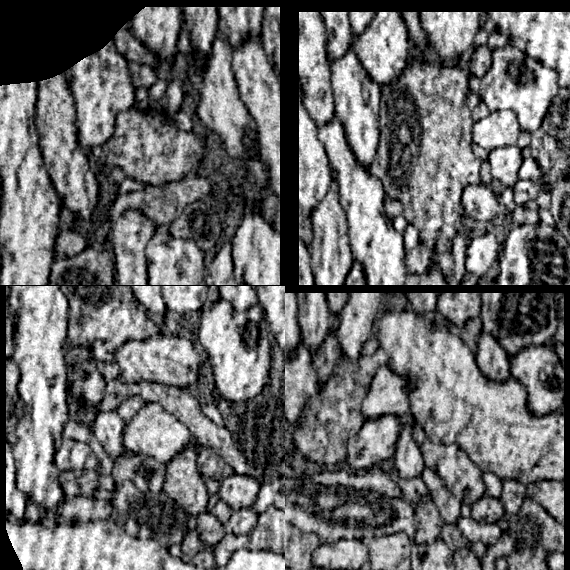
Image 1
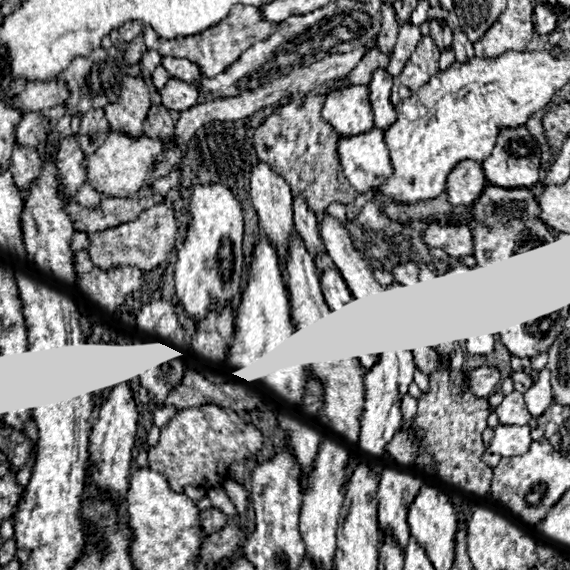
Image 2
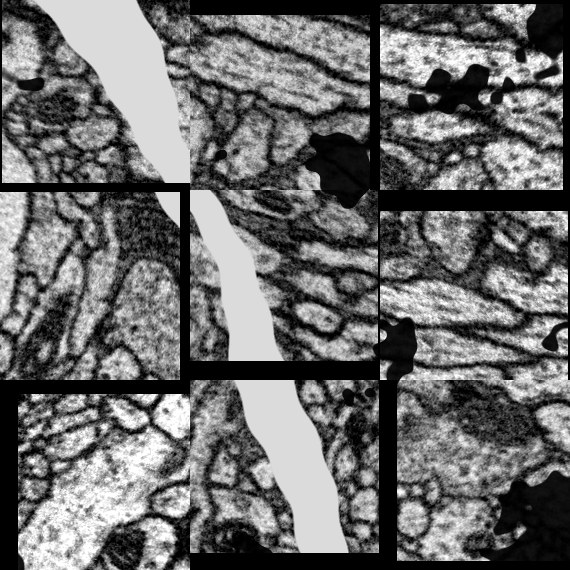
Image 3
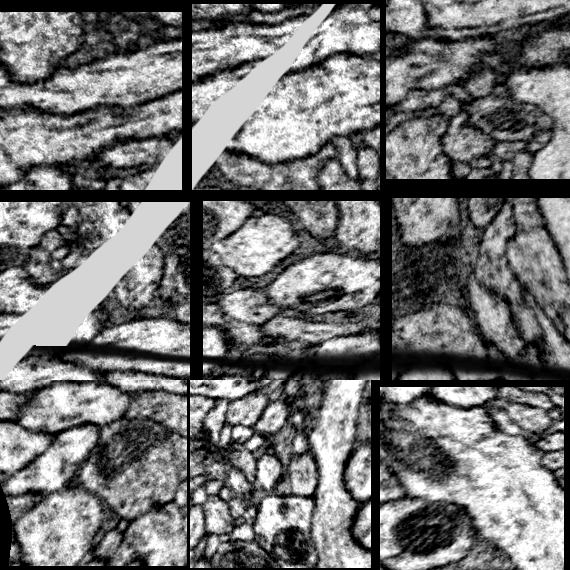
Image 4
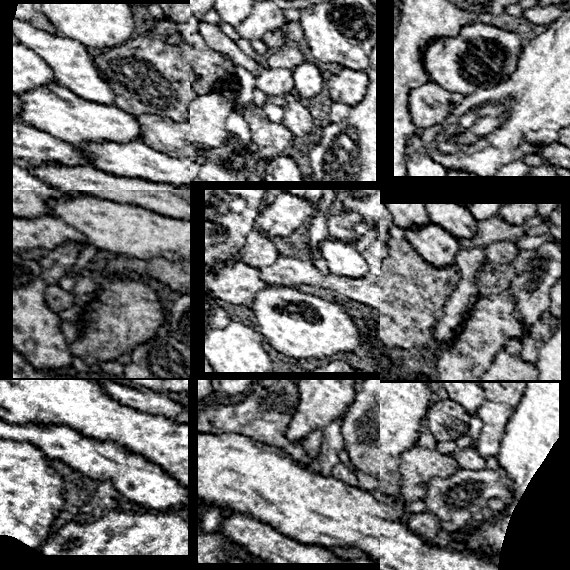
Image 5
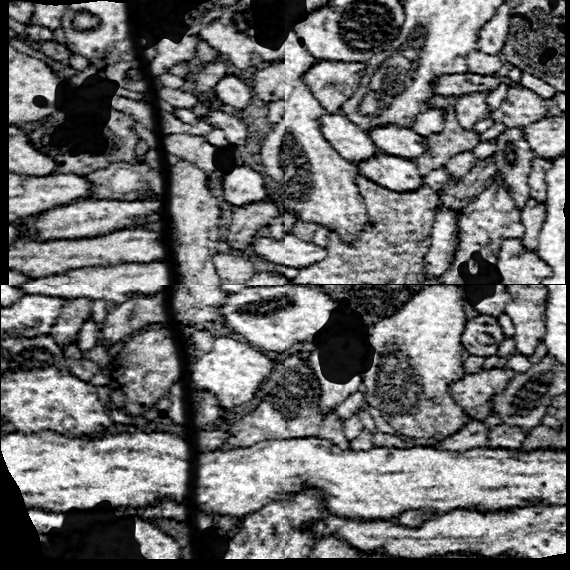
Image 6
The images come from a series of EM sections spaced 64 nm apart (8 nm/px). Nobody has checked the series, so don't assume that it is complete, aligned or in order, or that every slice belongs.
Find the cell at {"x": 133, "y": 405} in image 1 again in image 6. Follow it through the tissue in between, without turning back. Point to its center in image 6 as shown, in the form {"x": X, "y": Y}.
{"x": 382, "y": 439}

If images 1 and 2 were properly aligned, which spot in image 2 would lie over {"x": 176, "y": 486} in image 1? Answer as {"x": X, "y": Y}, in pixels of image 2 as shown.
{"x": 119, "y": 111}

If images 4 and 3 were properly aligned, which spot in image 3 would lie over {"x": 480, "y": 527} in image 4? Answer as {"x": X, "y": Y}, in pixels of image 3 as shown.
{"x": 98, "y": 560}

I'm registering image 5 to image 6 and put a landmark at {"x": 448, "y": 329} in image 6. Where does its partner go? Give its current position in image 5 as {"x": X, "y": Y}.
{"x": 421, "y": 400}

